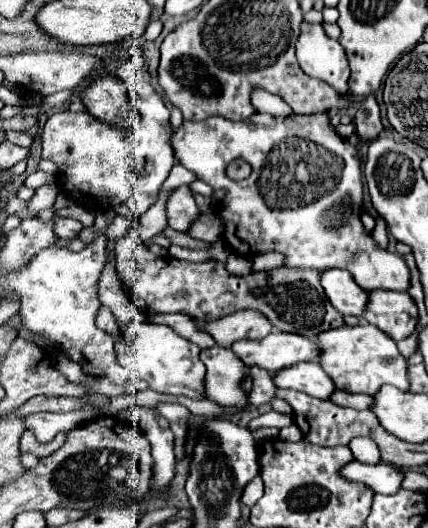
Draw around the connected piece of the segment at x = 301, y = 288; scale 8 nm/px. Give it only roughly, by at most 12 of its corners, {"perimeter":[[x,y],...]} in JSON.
{"perimeter":[[139,219],[115,241],[145,317],[213,321],[241,309],[317,337],[345,325],[319,269],[237,277],[223,261],[157,257]]}

